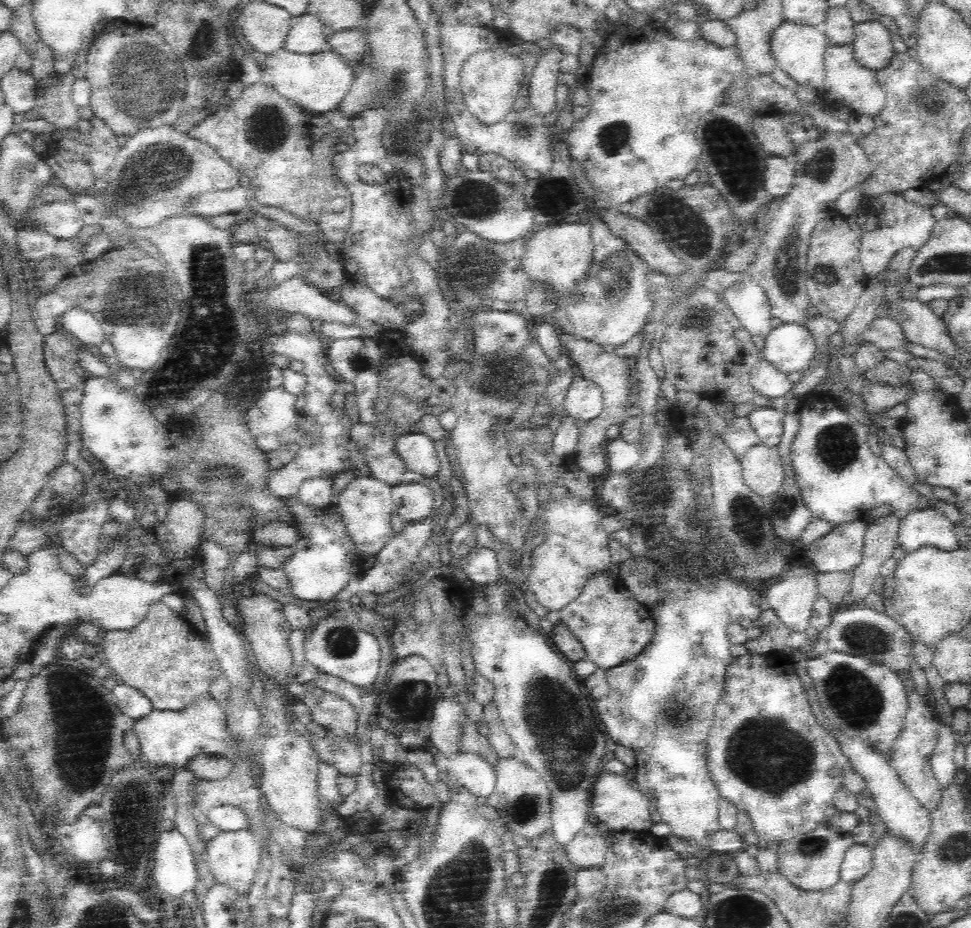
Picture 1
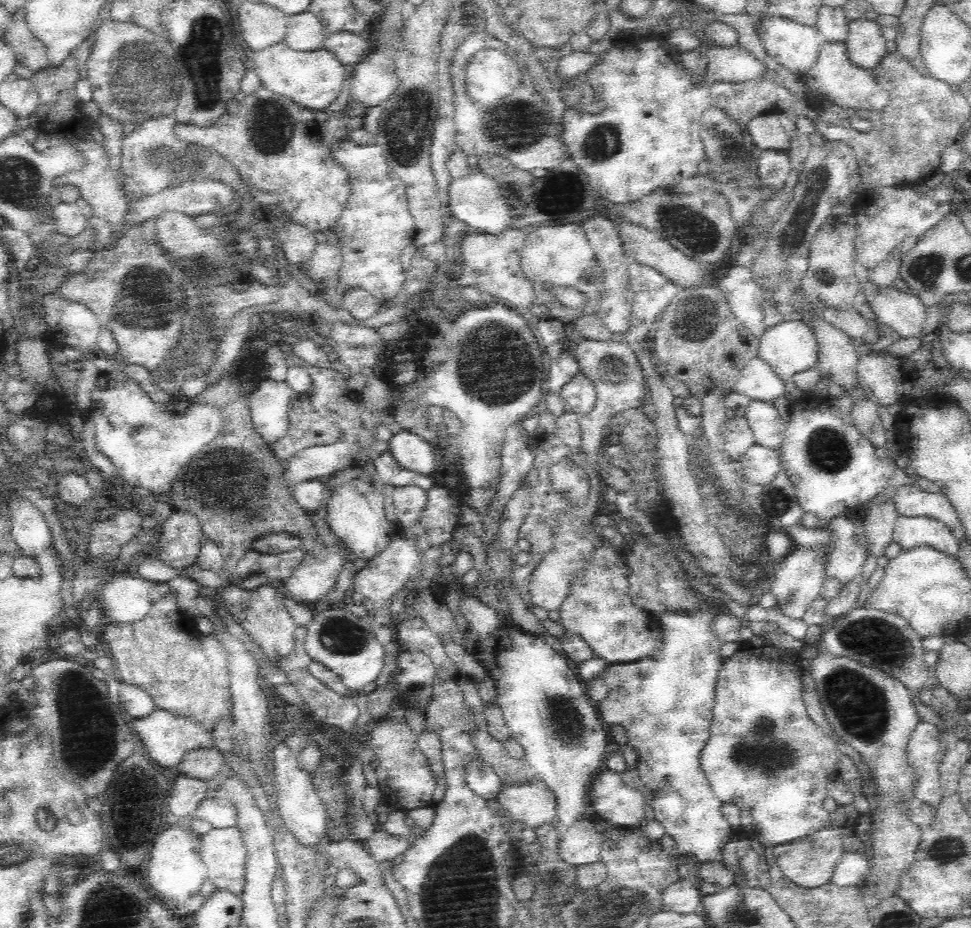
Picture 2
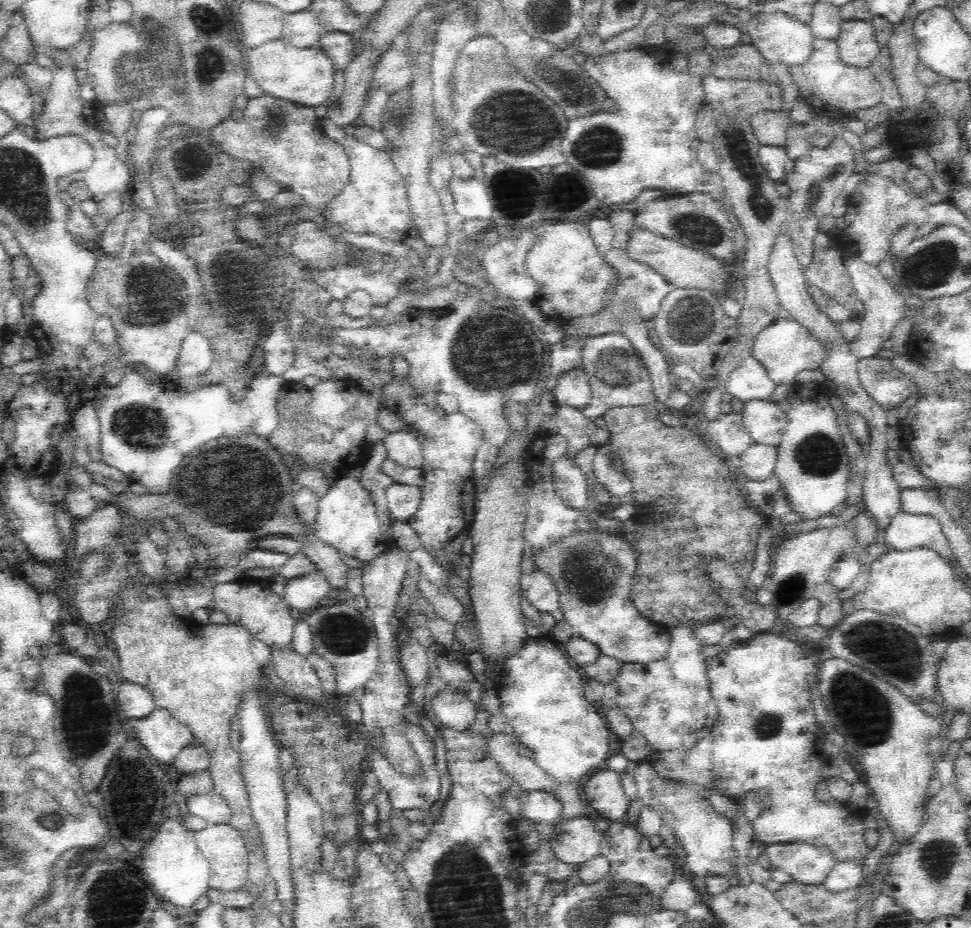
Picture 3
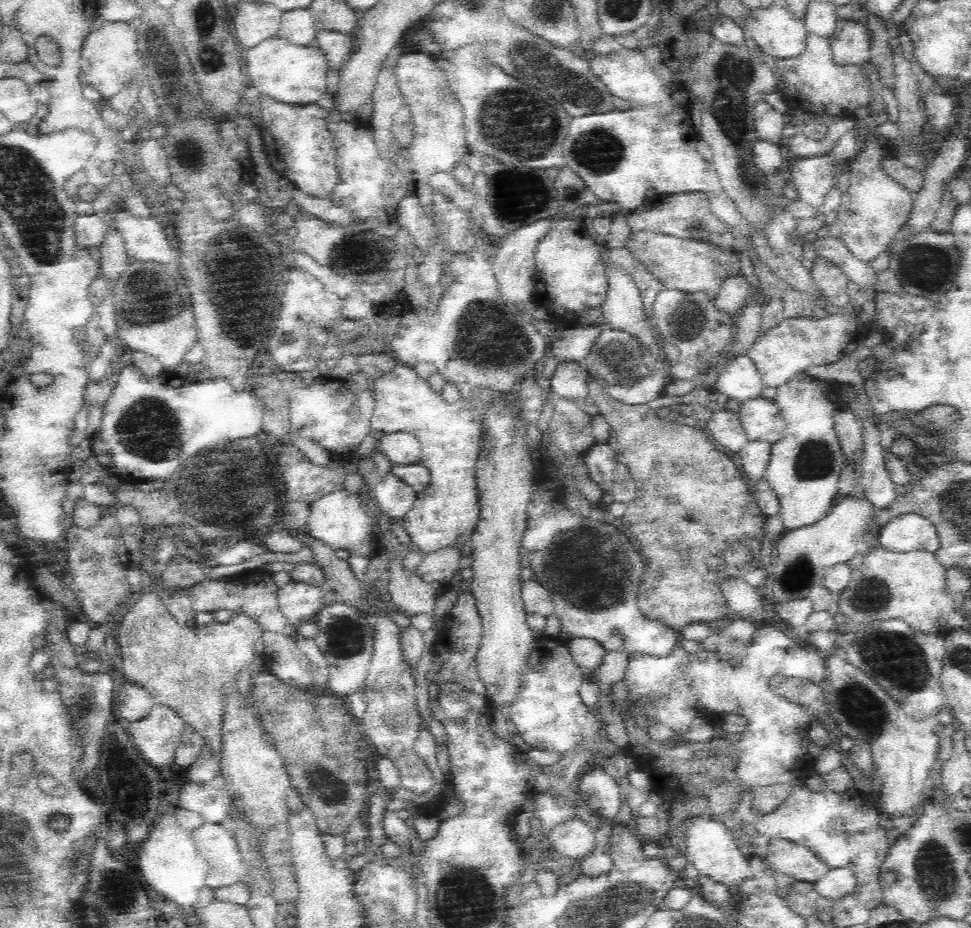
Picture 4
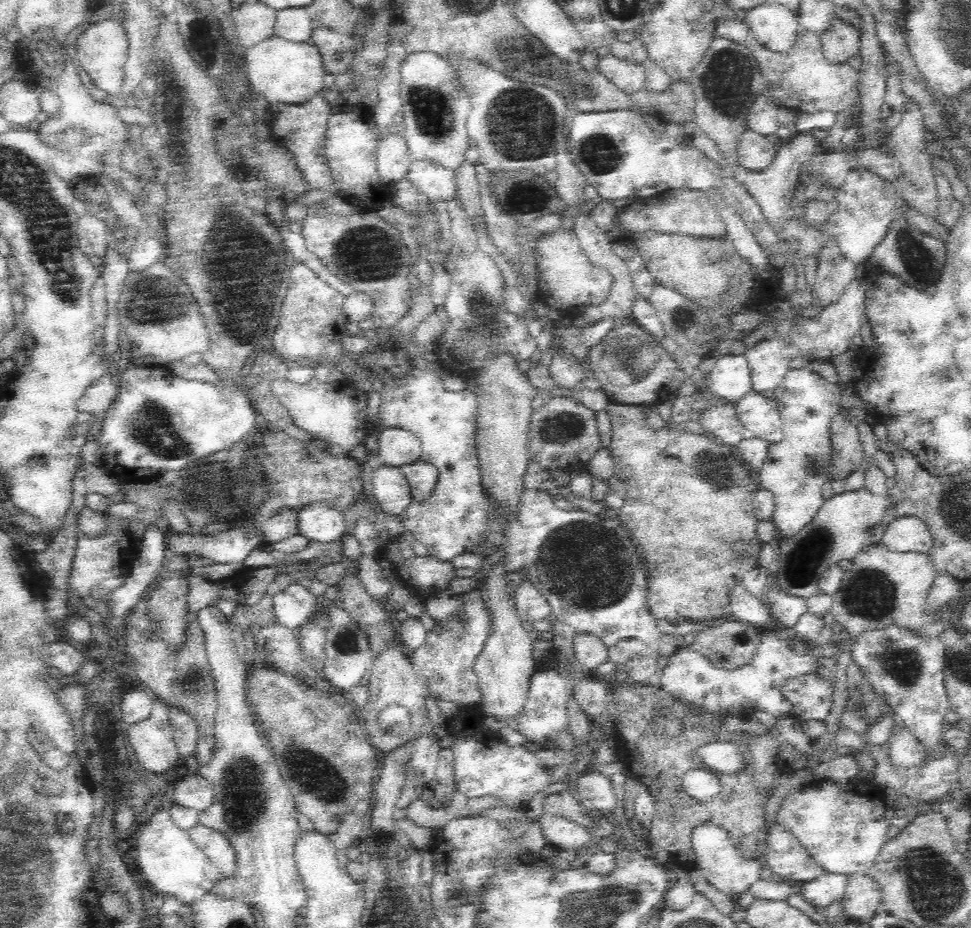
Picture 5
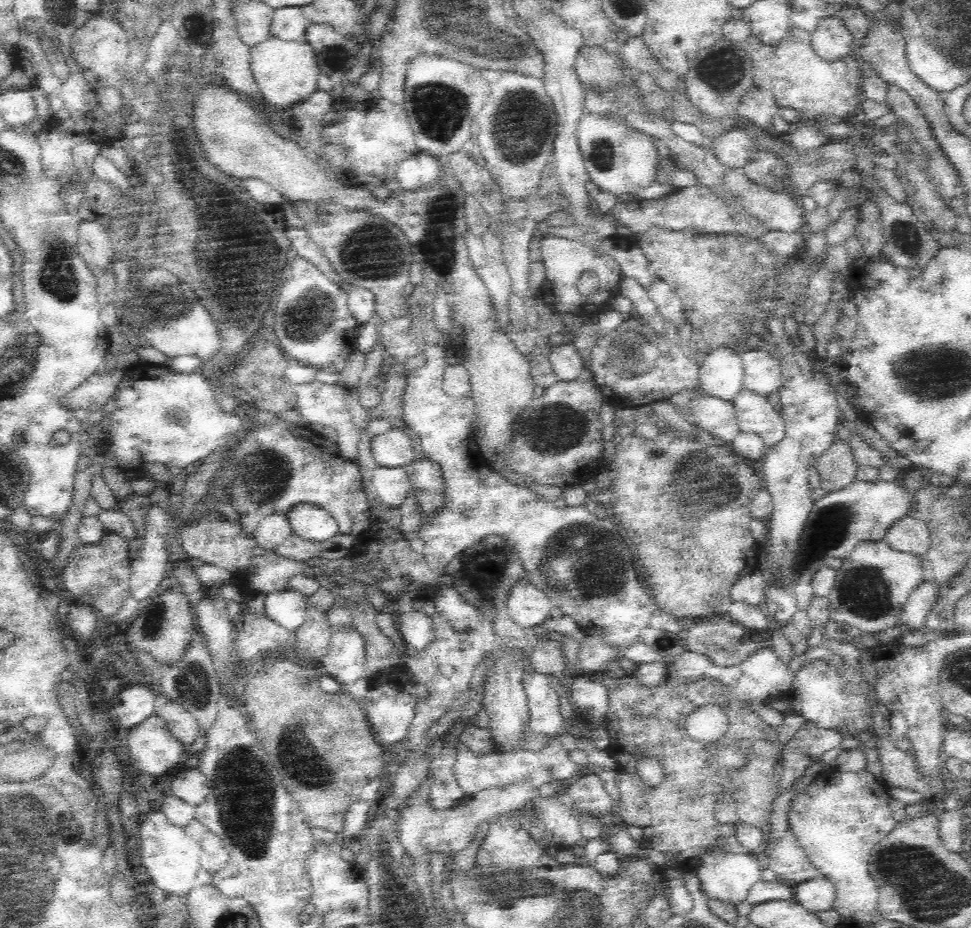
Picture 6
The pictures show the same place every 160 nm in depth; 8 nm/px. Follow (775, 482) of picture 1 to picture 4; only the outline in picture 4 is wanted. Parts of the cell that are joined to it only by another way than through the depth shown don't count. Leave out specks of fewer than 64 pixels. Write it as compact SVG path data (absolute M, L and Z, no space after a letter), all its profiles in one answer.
M748 441L736 453L742 473L750 489L754 489L758 481L764 476L771 456L772 443L763 441Z

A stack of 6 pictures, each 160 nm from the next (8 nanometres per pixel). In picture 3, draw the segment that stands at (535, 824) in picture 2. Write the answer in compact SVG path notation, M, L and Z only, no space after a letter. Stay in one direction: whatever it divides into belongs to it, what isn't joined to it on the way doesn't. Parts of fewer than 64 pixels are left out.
M532 790L520 794L521 817L533 824L545 822L555 825L563 820L563 805L558 798L545 791Z

